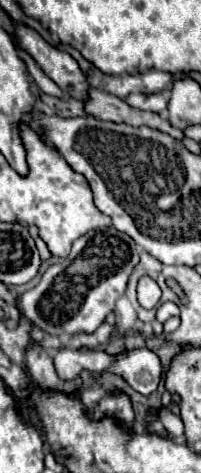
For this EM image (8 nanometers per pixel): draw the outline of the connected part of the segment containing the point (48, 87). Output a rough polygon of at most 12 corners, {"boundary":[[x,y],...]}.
{"boundary":[[20,53],[28,73],[34,77],[38,87],[54,97],[60,97],[58,85],[28,57],[28,53]]}

